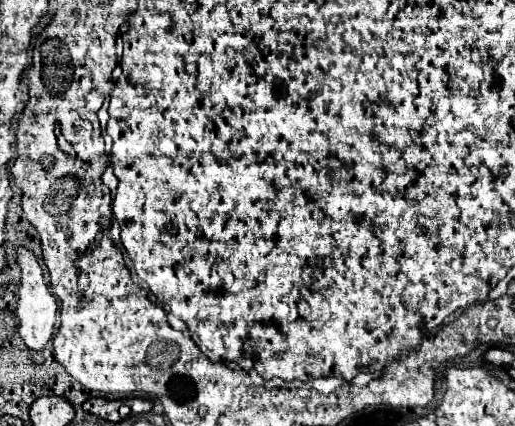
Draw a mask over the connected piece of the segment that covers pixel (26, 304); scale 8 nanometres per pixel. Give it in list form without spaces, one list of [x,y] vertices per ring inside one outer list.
[[[25,247],[19,249],[19,267],[21,267],[21,297],[19,297],[19,305],[17,305],[17,321],[19,321],[19,335],[25,341],[25,345],[29,349],[41,349],[49,343],[53,329],[55,329],[55,315],[57,315],[57,299],[53,297],[53,293],[49,293],[45,281],[43,281],[43,273],[41,267],[35,259],[35,255],[31,251],[27,251]]]

